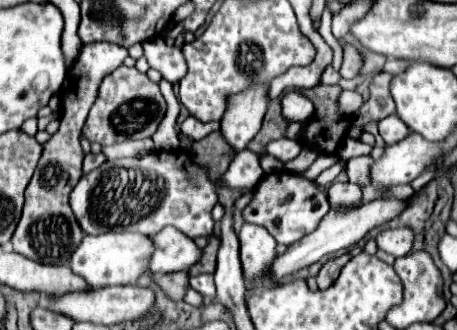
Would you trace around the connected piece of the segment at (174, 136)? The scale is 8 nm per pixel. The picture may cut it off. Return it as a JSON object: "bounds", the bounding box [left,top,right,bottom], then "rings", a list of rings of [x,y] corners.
{"bounds":[152,80,180,150],"rings":[[[160,80],[160,90],[162,90],[162,96],[166,98],[168,102],[168,112],[162,120],[162,124],[158,126],[156,134],[152,136],[154,144],[156,144],[156,150],[178,150],[178,132],[174,130],[174,122],[178,118],[178,112],[180,112],[180,104],[176,100],[176,94],[172,90],[172,84],[168,80]]]}

